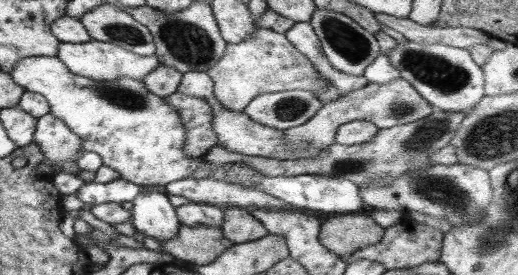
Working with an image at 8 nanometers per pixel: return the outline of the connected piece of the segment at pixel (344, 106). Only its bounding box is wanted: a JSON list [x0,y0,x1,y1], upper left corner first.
[283,77,433,149]

